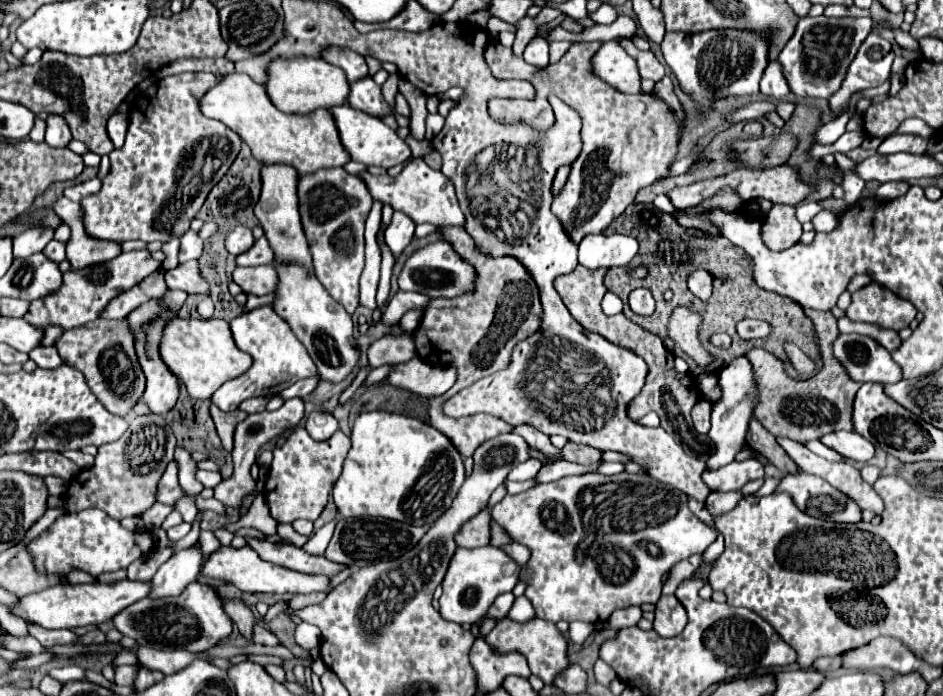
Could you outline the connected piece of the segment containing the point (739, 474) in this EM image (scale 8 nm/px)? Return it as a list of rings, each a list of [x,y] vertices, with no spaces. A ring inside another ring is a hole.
[[[746,459],[746,461],[732,461],[716,471],[704,471],[704,483],[712,491],[732,491],[732,489],[742,489],[744,483],[752,479],[764,477],[764,465],[756,459]]]

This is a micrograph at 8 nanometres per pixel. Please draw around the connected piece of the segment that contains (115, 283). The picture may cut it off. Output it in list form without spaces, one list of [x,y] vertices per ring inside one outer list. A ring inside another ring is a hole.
[[[146,249],[120,253],[116,259],[106,261],[104,265],[88,265],[88,269],[74,271],[70,267],[68,271],[62,273],[62,285],[56,293],[50,293],[48,297],[40,297],[40,301],[30,303],[26,319],[36,327],[48,327],[48,325],[60,325],[64,329],[80,327],[88,321],[94,321],[110,299],[114,299],[118,293],[134,287],[136,283],[140,283],[144,277],[148,277],[158,267],[160,267],[160,263],[154,261]]]

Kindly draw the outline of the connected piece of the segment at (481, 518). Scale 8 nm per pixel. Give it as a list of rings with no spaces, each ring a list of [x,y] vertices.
[[[484,509],[476,517],[468,519],[464,523],[464,529],[456,533],[456,545],[458,547],[482,547],[490,541],[490,511]]]

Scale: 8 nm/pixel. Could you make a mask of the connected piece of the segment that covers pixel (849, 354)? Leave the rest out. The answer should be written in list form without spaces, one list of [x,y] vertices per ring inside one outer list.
[[[856,333],[840,335],[834,341],[834,355],[854,381],[882,385],[902,381],[902,369],[892,361],[890,353],[870,337]]]

